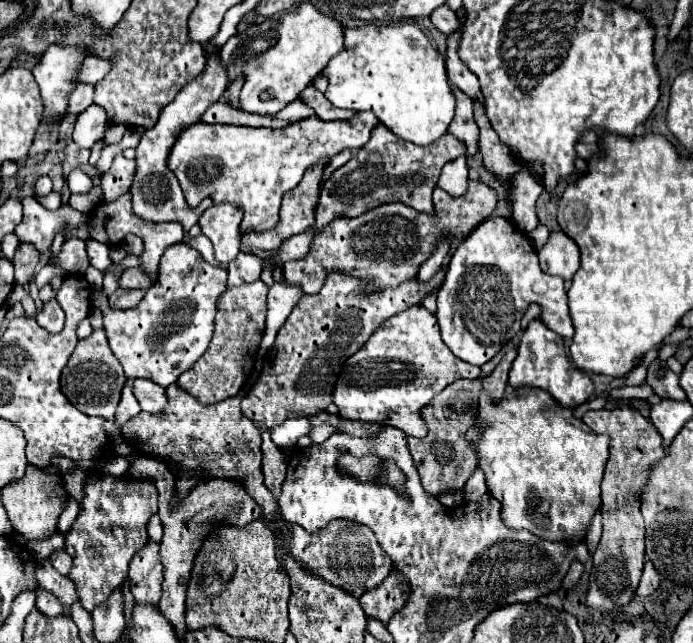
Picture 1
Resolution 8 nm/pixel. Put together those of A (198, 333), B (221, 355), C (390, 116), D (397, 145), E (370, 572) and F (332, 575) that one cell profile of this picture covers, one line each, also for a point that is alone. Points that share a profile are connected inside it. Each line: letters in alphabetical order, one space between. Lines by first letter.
A
B
C
D
E F

